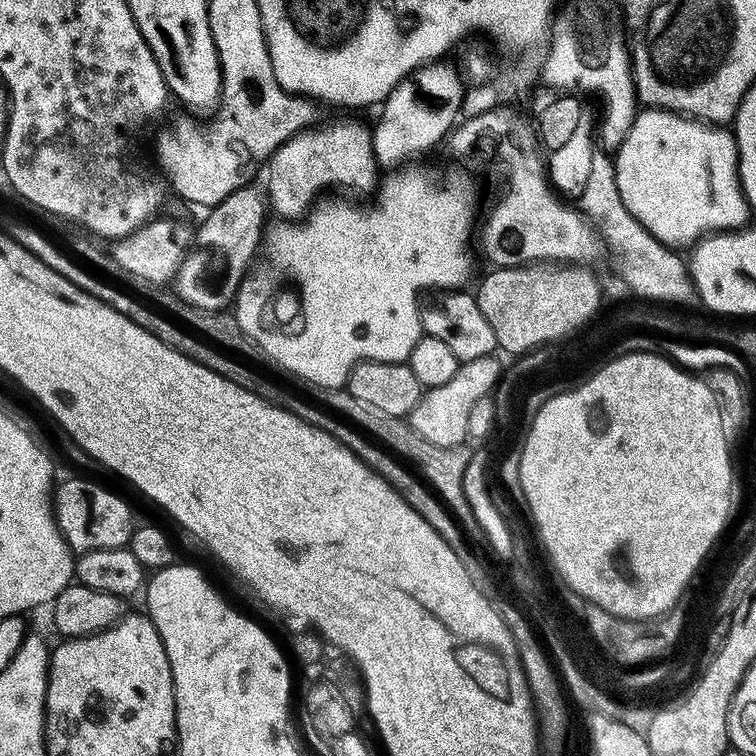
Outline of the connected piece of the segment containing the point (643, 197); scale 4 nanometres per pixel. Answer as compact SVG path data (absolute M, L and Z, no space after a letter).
M645 107L643 110L637 111L636 120L630 126L625 140L615 150L614 163L616 165L618 194L622 194L622 202L626 206L626 210L659 244L666 245L670 250L691 249L697 241L709 234L739 230L749 223L748 215L750 215L750 209L748 199L744 197L744 188L740 185L740 153L736 151L736 137L727 127L689 118L679 112L665 112L660 108Z

